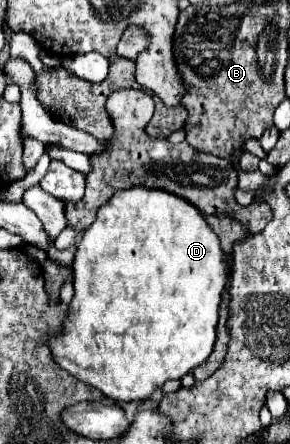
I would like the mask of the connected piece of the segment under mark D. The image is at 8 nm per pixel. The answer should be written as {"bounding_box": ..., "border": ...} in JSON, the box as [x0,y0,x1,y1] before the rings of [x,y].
{"bounding_box":[49,189,231,403],"border":[[[119,189],[97,211],[97,219],[83,231],[73,259],[75,295],[69,303],[61,333],[49,339],[53,361],[77,379],[93,385],[105,397],[129,403],[143,401],[169,379],[181,379],[213,351],[221,293],[231,267],[223,261],[219,237],[205,223],[199,209],[161,189]]]}

